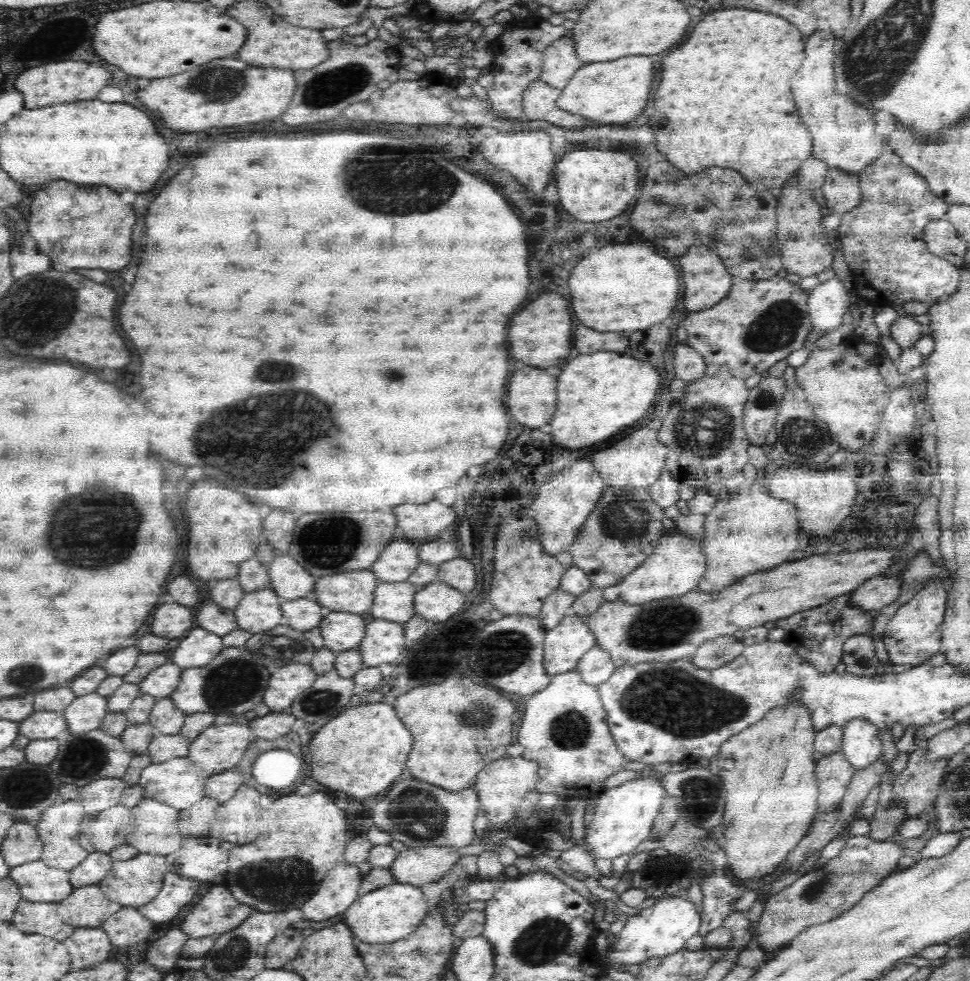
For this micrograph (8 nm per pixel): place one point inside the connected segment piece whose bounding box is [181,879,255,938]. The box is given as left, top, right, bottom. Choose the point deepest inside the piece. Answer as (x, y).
(218, 911)

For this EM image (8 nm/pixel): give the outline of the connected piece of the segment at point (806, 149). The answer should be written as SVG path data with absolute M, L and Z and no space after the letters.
M738 7L720 8L718 12L706 16L702 22L698 22L696 28L686 38L686 42L680 44L676 50L670 50L670 54L662 58L662 72L660 72L660 80L658 80L658 88L656 88L656 96L658 96L656 110L658 112L652 114L654 118L650 116L648 124L654 128L658 150L662 150L666 154L666 158L668 158L666 161L688 175L712 166L712 164L722 168L733 168L744 177L746 182L755 186L768 187L768 189L770 187L782 187L786 180L795 178L798 168L804 163L804 160L807 160L813 149L812 133L807 126L804 126L803 122L800 122L800 116L796 112L794 100L790 96L790 86L788 86L790 76L800 68L802 58L804 58L802 38L804 36L795 24L782 19L780 16L760 10Z

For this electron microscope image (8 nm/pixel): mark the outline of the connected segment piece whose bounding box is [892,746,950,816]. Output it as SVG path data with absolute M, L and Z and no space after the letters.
M927 746L911 753L907 769L895 780L892 792L905 798L909 816L933 806L949 760L950 756L930 758Z

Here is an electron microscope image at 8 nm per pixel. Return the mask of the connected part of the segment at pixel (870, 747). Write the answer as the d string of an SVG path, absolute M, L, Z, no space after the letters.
M852 716L843 725L841 750L858 769L874 762L882 752L879 728L863 716Z

